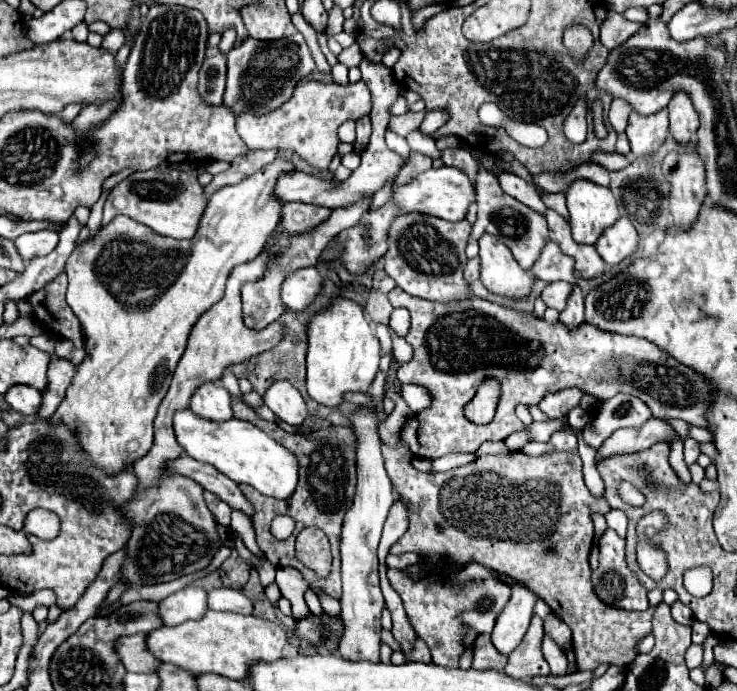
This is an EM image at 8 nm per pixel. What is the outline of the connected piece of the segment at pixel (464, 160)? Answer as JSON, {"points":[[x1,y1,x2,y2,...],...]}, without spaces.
{"points":[[445,149,445,151,443,151,443,161,445,161,447,167,457,167,457,169,461,169,463,173,467,173,469,179,471,179,471,185,475,187,475,183,477,183,475,177,477,177,479,165,477,165,477,161,471,157,471,153,465,153,463,149]]}

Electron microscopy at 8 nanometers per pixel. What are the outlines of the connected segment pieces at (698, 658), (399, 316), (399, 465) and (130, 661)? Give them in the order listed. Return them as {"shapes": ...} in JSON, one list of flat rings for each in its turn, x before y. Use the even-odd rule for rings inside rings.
{"shapes":[[[691,645,687,649,687,667,689,669,695,669,695,667,701,667,703,665,703,645]],[[393,309,391,319,389,319,389,327,399,337,405,337,407,331,409,331,409,311,405,311,405,309]],[[401,437,397,447,389,447,383,443,381,451,387,475,399,497,409,507,409,529,397,543,391,545,393,555,419,551,425,557,439,553,443,559,459,561,463,565,477,561,497,573,505,573,519,583,525,583,529,589,545,599,545,603,557,617,561,617,569,625,573,633,573,651,579,671,597,669,601,663,623,668,639,655,637,643,651,633,651,617,655,609,649,607,643,613,619,611,615,607,607,607,597,599,597,595,593,595,589,567,589,553,593,547,591,511,607,513,611,507,605,503,605,499,595,499,585,487,581,457,577,451,551,449,539,457,523,453,515,453,509,457,483,455,469,465,433,475,421,473,411,465,413,455],[547,545,553,545,555,551,543,553]],[[147,633,123,637,117,643,117,651,125,669,133,673,155,673,161,665,161,661,147,649]]]}

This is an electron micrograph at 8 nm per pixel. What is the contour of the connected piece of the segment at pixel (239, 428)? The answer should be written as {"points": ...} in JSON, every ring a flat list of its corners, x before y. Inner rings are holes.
{"points":[[187,409,175,415,173,427,179,445,187,451,189,457,217,467,223,475,227,475,235,483,247,483,255,487,259,493,275,499,289,499,295,493,299,481,297,457,289,449,273,441,267,433,263,433,253,423,241,419,215,423,215,421,199,419,191,409]]}

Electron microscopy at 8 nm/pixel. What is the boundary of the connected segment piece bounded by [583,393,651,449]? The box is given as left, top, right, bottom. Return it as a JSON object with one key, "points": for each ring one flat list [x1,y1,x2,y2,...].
{"points":[[619,393,601,403,601,407,589,419,583,437,587,445,599,449,613,431,621,427,641,427,647,419,651,419,651,411,641,399]]}

